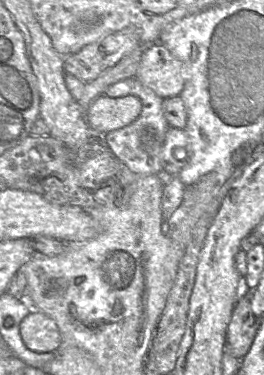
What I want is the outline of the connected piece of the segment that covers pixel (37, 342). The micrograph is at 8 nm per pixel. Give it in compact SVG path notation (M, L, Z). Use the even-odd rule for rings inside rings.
M31 310L22 320L20 334L26 347L37 353L54 352L61 345L62 336L56 322L38 310Z

